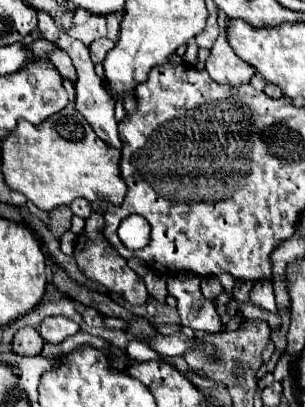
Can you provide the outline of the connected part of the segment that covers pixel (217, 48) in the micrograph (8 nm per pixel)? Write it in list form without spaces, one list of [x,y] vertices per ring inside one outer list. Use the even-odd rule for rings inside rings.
[[[224,16],[220,18],[220,36],[210,50],[210,58],[206,60],[206,70],[214,82],[226,84],[232,88],[250,84],[252,76],[256,74],[256,70],[248,62],[238,58],[234,50],[228,46]]]

